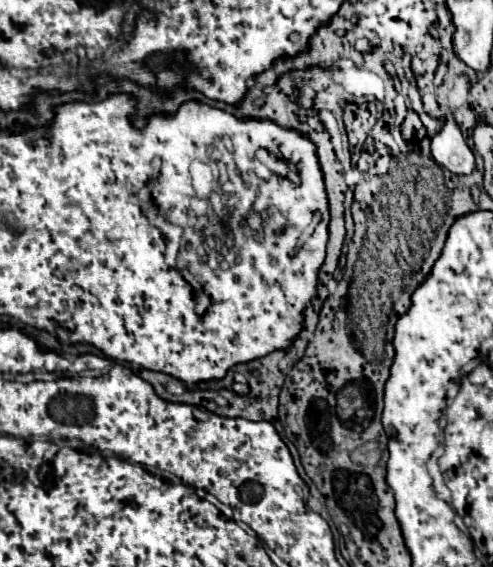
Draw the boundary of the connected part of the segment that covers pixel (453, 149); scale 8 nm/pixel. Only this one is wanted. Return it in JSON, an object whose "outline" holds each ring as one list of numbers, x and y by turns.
{"outline":[[446,120,442,132,432,138,432,156,452,174,472,174,476,168,474,154,454,120]]}

